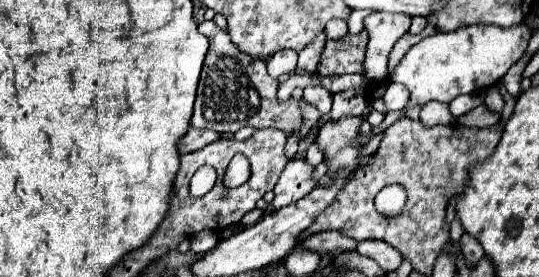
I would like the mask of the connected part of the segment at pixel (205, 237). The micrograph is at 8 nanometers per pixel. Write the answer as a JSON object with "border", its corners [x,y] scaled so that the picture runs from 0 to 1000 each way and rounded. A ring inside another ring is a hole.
{"border":[[[375,834],[364,841],[353,870],[353,913],[382,913],[393,899],[393,884],[404,870],[401,834]]]}

